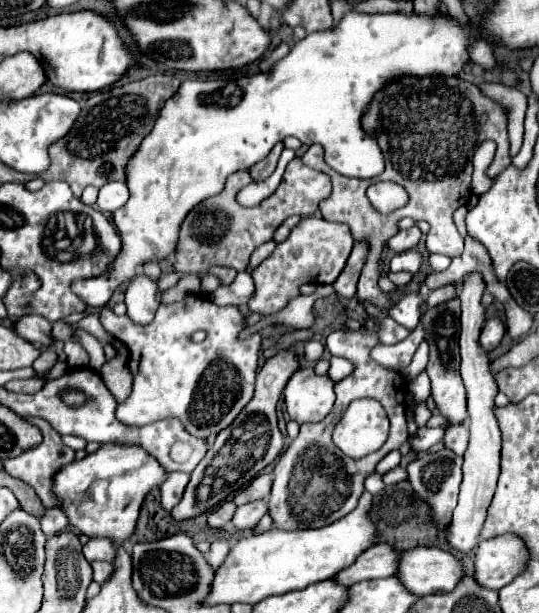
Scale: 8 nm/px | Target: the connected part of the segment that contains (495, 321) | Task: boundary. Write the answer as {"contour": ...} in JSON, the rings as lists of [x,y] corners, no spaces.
{"contour":[[[491,317],[491,319],[487,319],[487,323],[481,331],[481,345],[487,351],[493,351],[501,343],[503,335],[505,335],[505,323],[499,317]]]}

